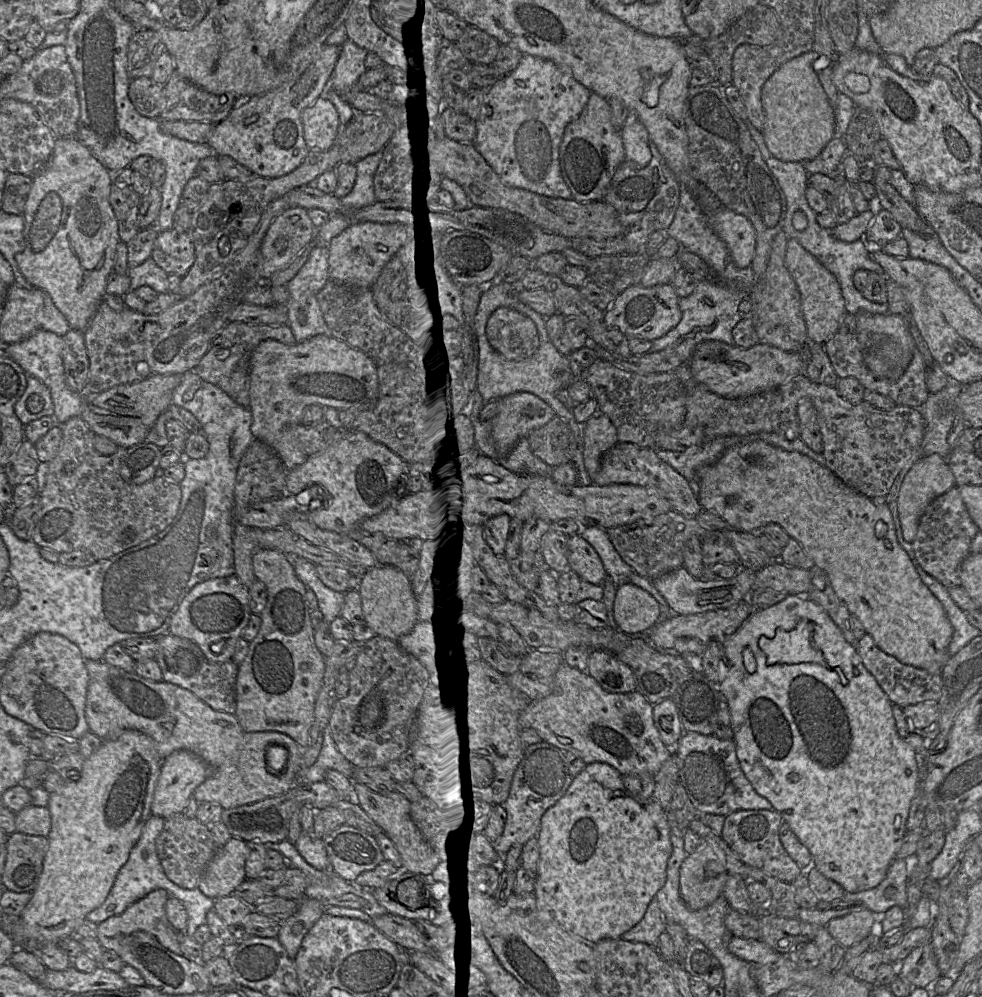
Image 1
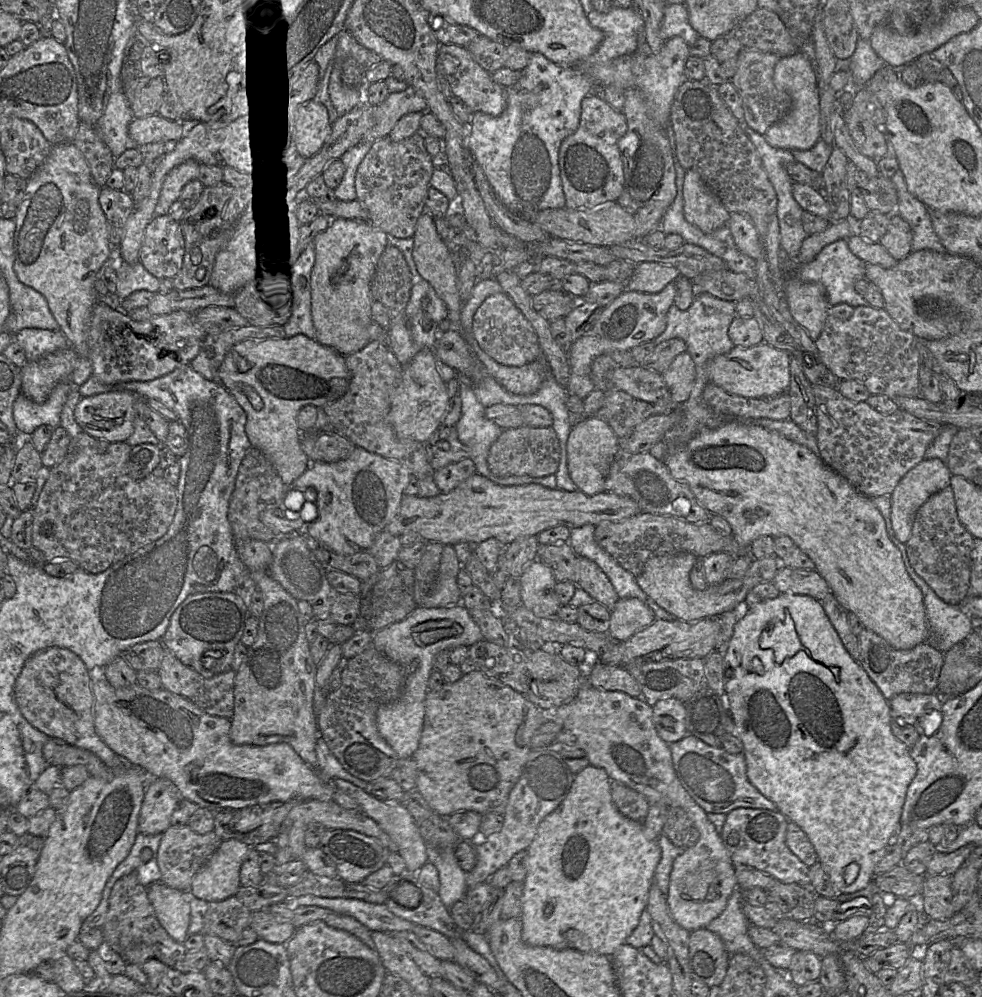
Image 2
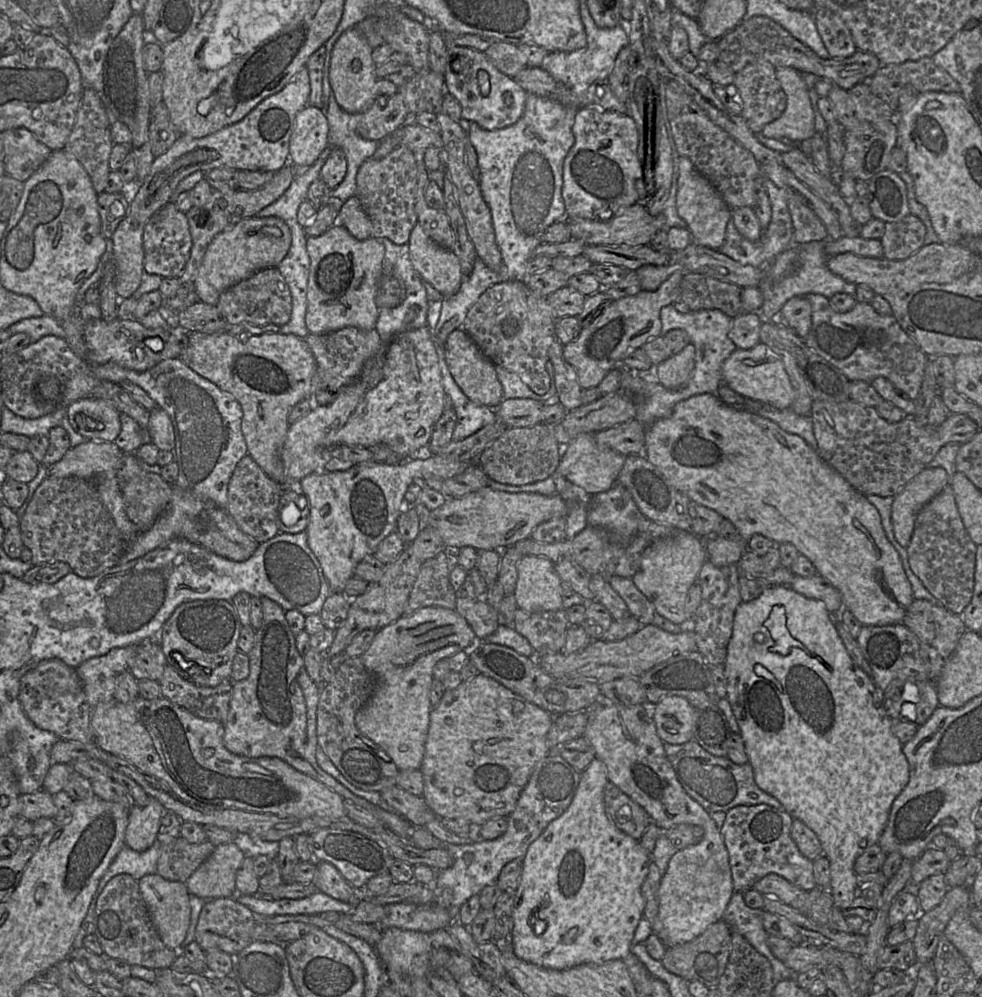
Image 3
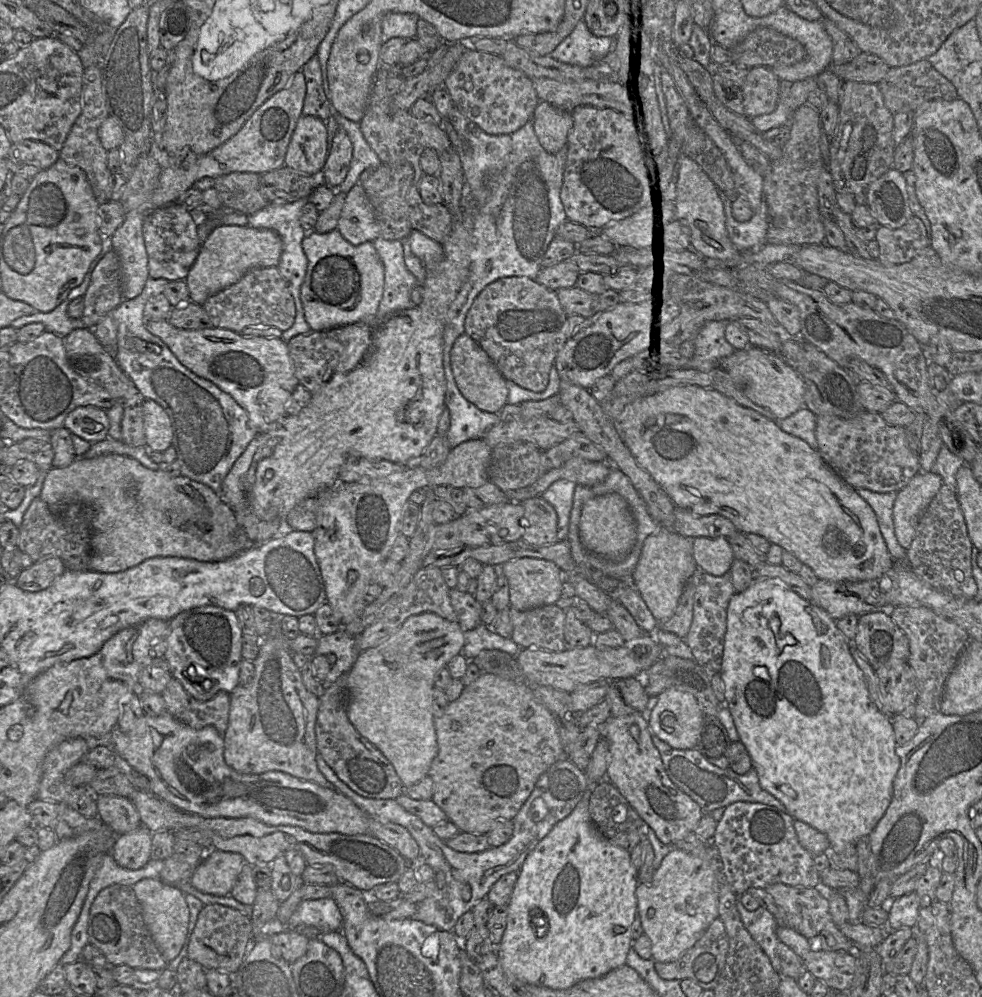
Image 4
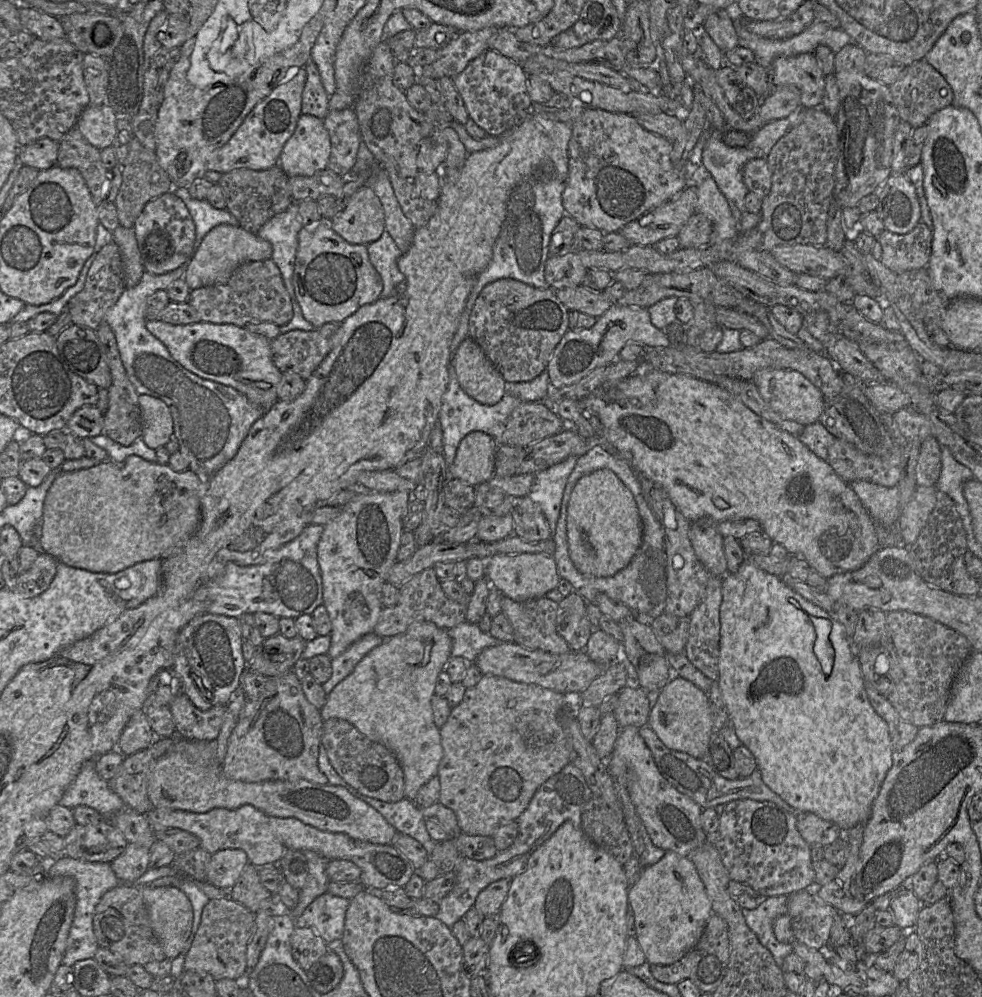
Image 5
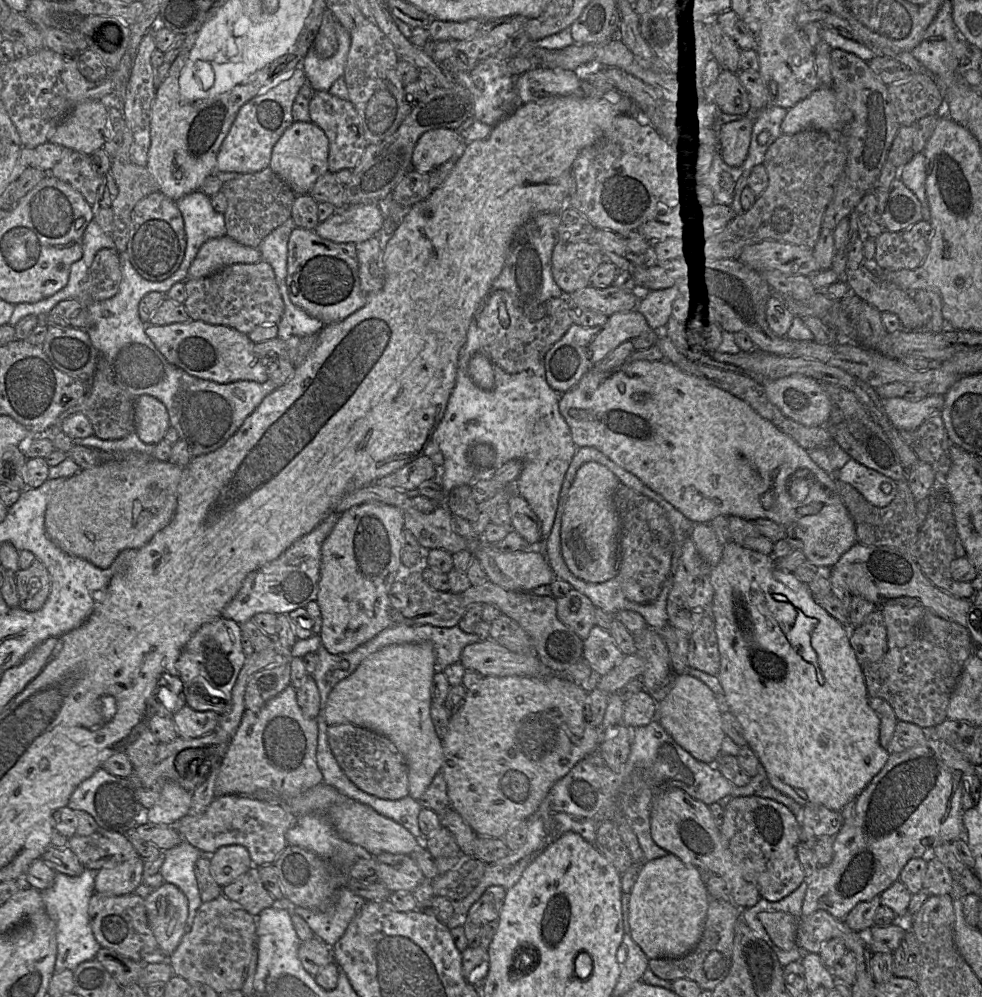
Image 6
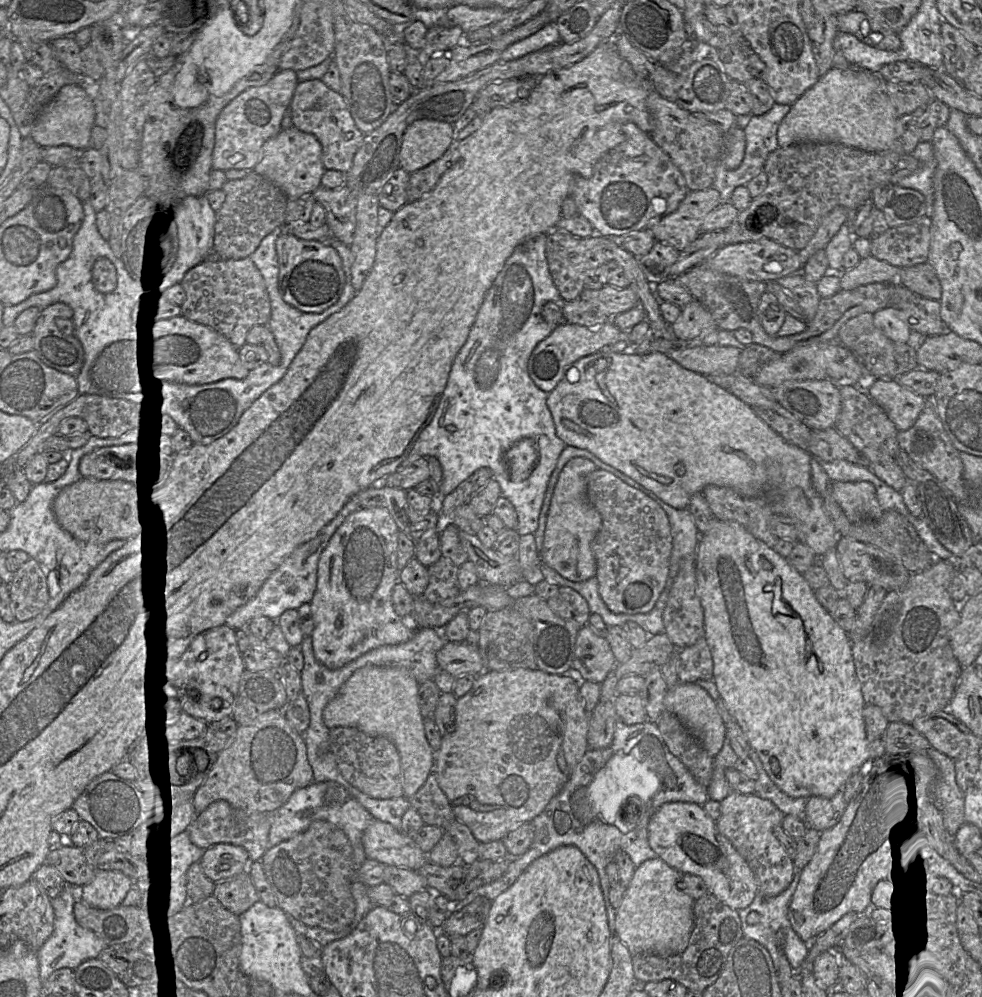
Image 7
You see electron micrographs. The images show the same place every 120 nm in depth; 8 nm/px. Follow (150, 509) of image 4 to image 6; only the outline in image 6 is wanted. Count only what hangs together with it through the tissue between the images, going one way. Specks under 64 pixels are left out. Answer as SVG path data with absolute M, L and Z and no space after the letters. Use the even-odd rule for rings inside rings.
M152 459L142 466L111 460L66 478L50 496L45 512L47 537L63 552L98 568L112 565L120 552L147 544L172 520L183 467Z

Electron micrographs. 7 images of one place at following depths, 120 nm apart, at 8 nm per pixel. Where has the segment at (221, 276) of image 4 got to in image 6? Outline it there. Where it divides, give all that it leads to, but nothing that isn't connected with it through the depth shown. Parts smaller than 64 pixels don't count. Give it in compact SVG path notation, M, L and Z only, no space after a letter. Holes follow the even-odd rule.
M223 236L210 239L199 249L188 271L188 279L211 276L233 264L252 264L262 261L258 248L242 245Z

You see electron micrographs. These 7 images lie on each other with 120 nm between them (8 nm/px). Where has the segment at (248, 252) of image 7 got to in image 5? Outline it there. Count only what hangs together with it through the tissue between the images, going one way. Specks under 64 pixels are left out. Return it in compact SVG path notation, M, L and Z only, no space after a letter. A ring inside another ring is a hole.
M278 165L268 170L234 170L223 174L217 184L223 191L226 210L237 219L239 227L253 234L293 203L289 177Z

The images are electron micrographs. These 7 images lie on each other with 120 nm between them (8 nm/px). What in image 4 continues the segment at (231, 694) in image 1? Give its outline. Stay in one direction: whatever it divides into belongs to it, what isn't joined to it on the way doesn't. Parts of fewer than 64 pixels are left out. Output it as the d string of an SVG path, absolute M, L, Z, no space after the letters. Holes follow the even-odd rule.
M172 677L162 692L167 712L194 729L214 726L224 735L229 726L230 693L218 691L211 699L200 701Z

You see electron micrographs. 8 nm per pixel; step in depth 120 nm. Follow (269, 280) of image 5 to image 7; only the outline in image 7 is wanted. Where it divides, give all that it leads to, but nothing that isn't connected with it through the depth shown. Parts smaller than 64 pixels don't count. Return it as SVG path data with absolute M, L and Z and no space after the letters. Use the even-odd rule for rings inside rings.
M210 256L184 276L183 303L180 315L213 328L224 335L237 349L246 343L248 331L256 325L267 325L271 305L265 281L250 258L222 260Z

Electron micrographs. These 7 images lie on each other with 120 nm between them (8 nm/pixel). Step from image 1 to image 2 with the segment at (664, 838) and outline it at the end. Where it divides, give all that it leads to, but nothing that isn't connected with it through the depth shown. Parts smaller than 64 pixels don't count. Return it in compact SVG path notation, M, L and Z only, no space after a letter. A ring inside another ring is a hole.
M588 765L574 777L561 804L539 824L528 847L527 874L523 881L522 940L531 946L576 949L611 957L637 927L646 908L661 857L657 840L646 838L643 823L623 816L614 805L611 779L601 767Z

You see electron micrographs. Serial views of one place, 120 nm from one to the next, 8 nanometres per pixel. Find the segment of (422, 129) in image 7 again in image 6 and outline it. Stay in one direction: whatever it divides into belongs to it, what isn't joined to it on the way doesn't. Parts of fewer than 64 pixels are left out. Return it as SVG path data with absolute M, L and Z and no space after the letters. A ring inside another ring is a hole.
M439 128L425 132L418 139L412 154L412 169L430 173L455 159L464 146L459 130Z

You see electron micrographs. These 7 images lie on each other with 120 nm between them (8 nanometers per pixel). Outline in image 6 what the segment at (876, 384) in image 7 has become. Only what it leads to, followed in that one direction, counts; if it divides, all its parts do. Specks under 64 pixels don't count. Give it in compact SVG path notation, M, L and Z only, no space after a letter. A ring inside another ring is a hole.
M926 395L918 400L895 397L882 400L883 409L897 430L912 432L928 417L941 414L944 395Z

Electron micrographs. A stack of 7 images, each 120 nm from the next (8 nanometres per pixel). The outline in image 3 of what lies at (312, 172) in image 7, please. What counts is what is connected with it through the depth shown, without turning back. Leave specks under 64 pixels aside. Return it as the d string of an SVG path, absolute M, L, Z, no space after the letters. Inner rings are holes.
M306 105L295 119L289 142L289 161L296 168L307 168L315 163L328 145L329 125L319 108Z

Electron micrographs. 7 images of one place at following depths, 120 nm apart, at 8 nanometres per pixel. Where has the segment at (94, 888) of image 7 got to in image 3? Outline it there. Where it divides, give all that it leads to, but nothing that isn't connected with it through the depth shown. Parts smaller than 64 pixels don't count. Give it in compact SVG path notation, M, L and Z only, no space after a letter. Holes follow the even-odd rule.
M153 799L146 806L132 805L129 824L126 829L125 842L137 852L142 852L157 841L161 818L166 809Z

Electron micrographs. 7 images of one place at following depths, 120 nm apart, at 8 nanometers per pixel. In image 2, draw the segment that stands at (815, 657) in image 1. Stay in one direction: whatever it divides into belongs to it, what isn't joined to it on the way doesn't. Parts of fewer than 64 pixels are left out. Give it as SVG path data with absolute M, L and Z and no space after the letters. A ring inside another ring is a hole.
M785 609L784 621L770 623L768 629L770 632L761 633L759 645L762 649L773 650L774 660L777 664L794 656L798 651L805 650L788 609Z

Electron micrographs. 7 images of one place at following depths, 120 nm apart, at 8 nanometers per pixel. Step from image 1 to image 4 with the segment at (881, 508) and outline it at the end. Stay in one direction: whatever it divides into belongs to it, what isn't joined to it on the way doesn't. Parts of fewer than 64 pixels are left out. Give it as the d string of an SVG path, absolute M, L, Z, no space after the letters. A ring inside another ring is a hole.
M697 386L672 387L660 393L639 398L628 404L621 415L614 420L614 425L637 464L649 473L676 507L701 516L717 514L729 519L735 525L737 531L744 534L755 533L760 535L771 544L777 544L785 551L795 555L803 564L813 570L818 579L827 581L873 580L881 578L893 566L894 559L888 551L876 514L871 506L858 494L857 490L837 475L825 463L819 452L812 449L807 442L784 432L774 421L754 410L739 405L733 399L717 391ZM723 536L696 537L692 539L692 549L698 570L713 576L729 572L735 559L728 540Z

